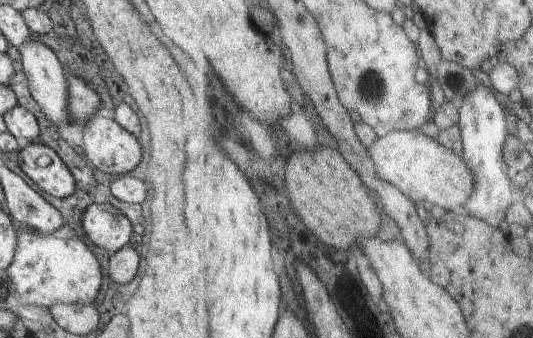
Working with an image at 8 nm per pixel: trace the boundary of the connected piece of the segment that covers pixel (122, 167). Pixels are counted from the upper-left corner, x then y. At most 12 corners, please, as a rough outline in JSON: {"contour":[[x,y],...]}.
{"contour":[[92,116],[83,153],[104,173],[129,173],[144,151],[115,119]]}

